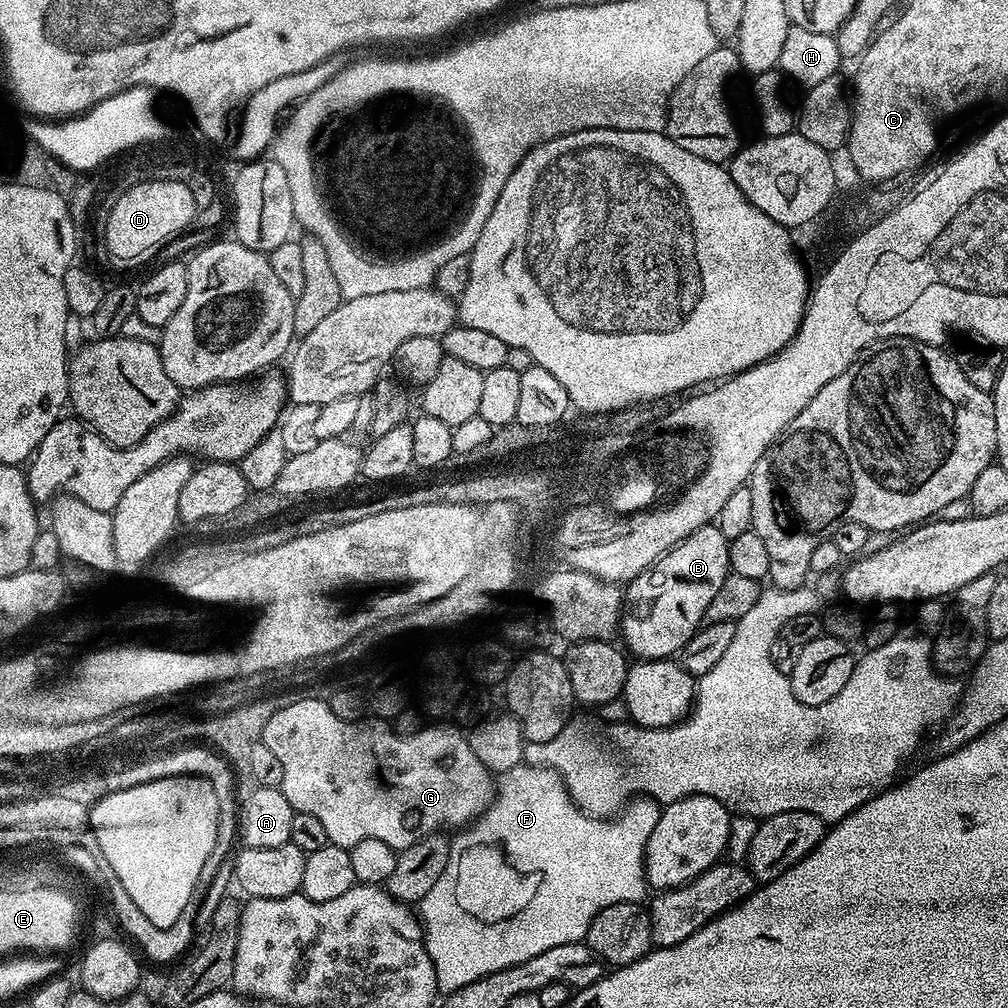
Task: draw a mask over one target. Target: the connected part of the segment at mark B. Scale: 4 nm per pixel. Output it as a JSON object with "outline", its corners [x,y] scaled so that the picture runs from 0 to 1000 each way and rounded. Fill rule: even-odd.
{"outline":[[[709,519],[700,520],[622,580],[613,627],[619,630],[618,642],[627,646],[632,656],[670,652],[670,647],[674,648],[699,618],[700,601],[704,601],[712,581],[724,570],[722,537]]]}

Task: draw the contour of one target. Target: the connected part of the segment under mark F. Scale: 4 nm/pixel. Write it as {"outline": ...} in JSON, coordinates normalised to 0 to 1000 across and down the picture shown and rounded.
{"outline":[[[517,760],[499,767],[491,779],[488,796],[484,802],[453,828],[457,828],[453,833],[447,834],[442,863],[438,863],[435,875],[431,875],[431,880],[427,883],[427,887],[423,887],[423,891],[415,898],[415,909],[421,922],[421,938],[427,946],[427,954],[431,958],[434,981],[438,985],[443,986],[482,966],[490,966],[494,962],[514,958],[518,954],[522,954],[522,950],[530,950],[548,939],[578,934],[579,928],[583,926],[585,915],[598,901],[606,897],[629,897],[638,894],[639,885],[644,884],[643,874],[639,872],[641,848],[639,840],[642,839],[647,825],[649,829],[652,824],[656,805],[656,799],[652,795],[646,792],[631,792],[620,797],[610,812],[584,810],[582,806],[577,806],[571,801],[567,795],[567,789],[563,787],[563,780],[556,773],[556,767],[549,761]]]}

